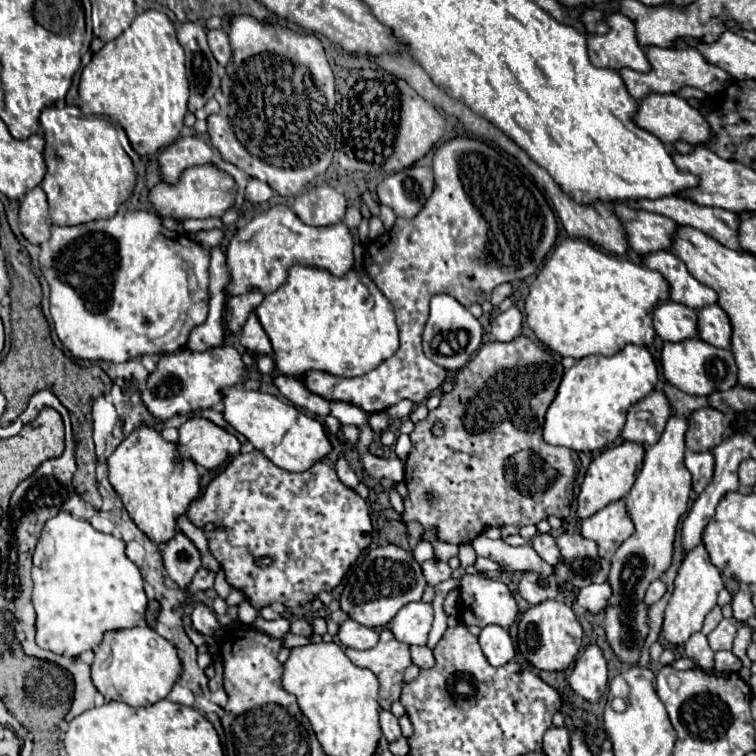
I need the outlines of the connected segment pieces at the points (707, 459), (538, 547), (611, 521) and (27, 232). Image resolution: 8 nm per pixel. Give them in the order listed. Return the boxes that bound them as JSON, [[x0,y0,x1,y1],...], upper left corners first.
[[685,452,715,494],[531,534,559,566],[581,500,633,560],[19,186,51,244]]

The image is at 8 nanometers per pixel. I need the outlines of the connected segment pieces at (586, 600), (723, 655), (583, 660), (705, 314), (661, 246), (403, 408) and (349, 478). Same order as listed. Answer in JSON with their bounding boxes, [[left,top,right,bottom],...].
[[577,582,611,614],[715,652,741,672],[569,644,607,702],[699,304,731,348],[615,204,679,254],[385,400,413,420],[335,458,359,488]]

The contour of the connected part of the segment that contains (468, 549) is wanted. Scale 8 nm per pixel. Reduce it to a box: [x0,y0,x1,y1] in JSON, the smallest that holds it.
[459,544,477,568]

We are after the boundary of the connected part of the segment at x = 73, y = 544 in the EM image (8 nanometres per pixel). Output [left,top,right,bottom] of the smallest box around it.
[32,512,145,656]

